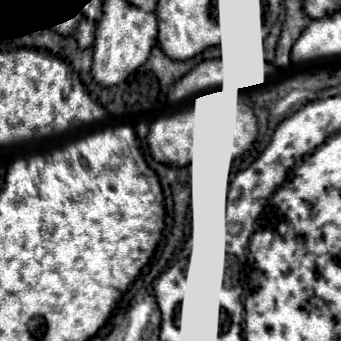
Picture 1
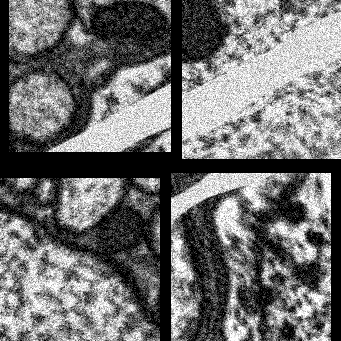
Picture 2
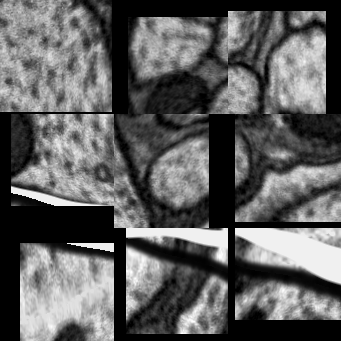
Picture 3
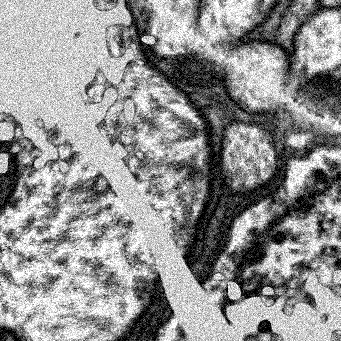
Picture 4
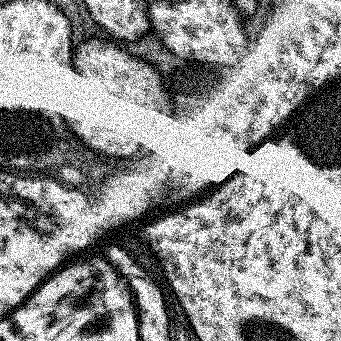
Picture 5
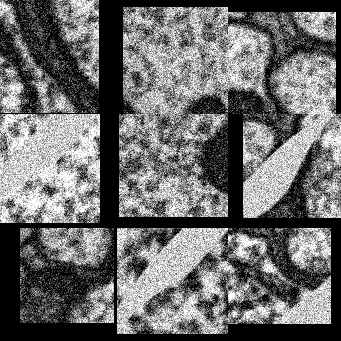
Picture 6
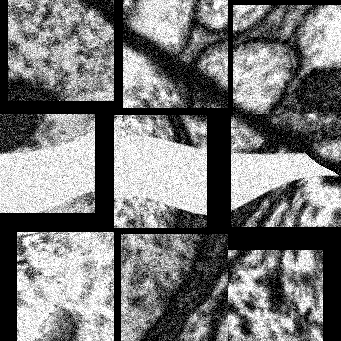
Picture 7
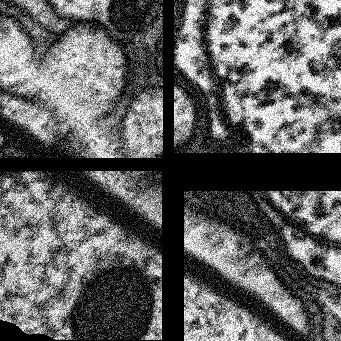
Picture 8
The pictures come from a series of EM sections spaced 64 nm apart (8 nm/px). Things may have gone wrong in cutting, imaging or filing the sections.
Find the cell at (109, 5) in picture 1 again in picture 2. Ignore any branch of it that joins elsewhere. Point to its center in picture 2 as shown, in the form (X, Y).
(92, 189)

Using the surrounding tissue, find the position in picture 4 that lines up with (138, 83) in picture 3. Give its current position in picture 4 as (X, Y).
(159, 56)

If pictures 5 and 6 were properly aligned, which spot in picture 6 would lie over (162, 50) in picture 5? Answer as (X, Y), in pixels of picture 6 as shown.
(38, 253)

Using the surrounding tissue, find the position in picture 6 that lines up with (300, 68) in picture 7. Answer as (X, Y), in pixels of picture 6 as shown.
(265, 87)

